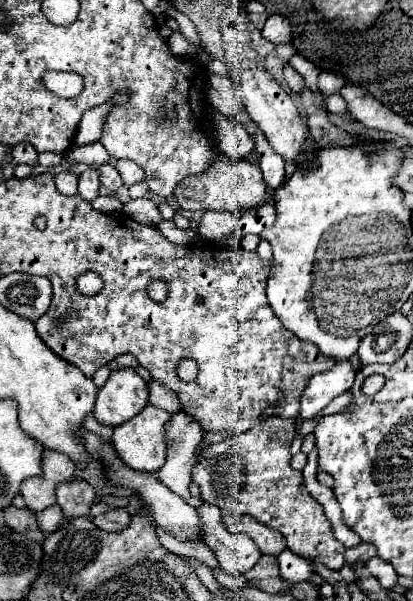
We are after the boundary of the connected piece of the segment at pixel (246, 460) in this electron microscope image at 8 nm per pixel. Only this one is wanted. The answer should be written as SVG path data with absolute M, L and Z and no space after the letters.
M268 418L264 424L258 424L244 434L206 446L200 460L194 462L192 482L200 486L204 502L232 514L248 514L282 532L294 554L318 560L332 570L340 570L344 566L346 548L334 538L322 504L308 494L302 482L302 472L290 466L290 444L296 433L294 419Z

